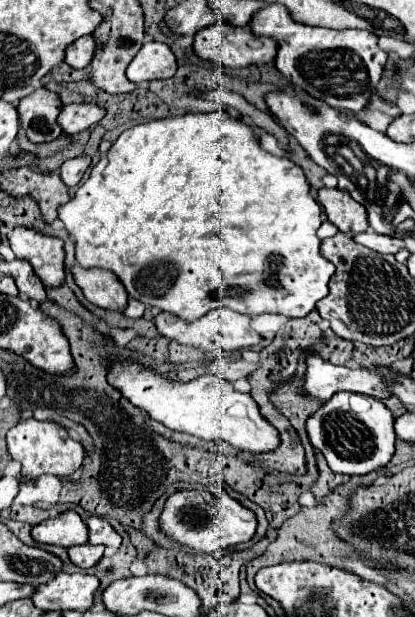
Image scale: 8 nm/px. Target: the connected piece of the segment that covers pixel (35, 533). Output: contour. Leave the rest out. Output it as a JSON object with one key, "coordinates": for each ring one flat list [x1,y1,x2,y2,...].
{"coordinates":[[63,512,55,518,49,518,33,526,31,536,39,544,55,544,55,546,71,548,73,544,87,542,87,526,77,512]]}

